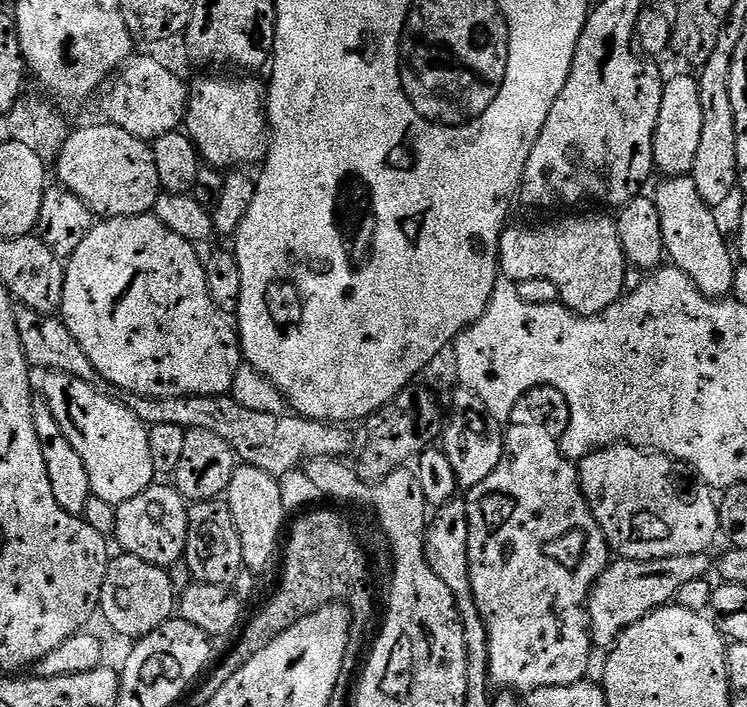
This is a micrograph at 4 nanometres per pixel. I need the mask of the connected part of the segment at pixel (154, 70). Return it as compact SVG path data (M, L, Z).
M136 54L119 69L103 96L107 123L118 125L139 140L155 142L158 138L177 131L185 123L190 88L154 57Z

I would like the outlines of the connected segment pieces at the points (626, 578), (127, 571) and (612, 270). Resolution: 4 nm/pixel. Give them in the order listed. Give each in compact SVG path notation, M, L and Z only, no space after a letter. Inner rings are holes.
M707 555L675 556L661 560L620 558L609 563L606 571L597 578L592 593L588 595L588 623L593 645L597 649L611 649L618 637L630 626L634 626L634 622L673 603L677 599L679 588L686 585L686 582L705 579L711 568L713 571L713 561L711 564L708 559Z
M127 554L117 557L117 560L115 557L108 562L106 578L102 582L99 615L103 623L107 627L109 624L120 636L149 636L154 629L173 619L174 609L178 604L178 593L172 588L171 578L165 569Z
M568 214L565 220L556 220L553 224L540 224L537 228L512 228L505 227L502 238L500 239L500 270L501 273L509 280L517 282L521 280L533 280L534 278L542 278L546 282L554 282L554 286L558 286L560 291L559 303L563 304L578 316L599 316L601 312L605 312L614 301L619 300L624 288L624 268L626 269L626 261L624 251L622 250L622 242L618 238L618 226L615 219L608 216L572 216L576 214Z

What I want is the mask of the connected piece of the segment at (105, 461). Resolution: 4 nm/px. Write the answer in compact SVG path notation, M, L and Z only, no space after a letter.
M61 372L43 378L42 399L50 406L54 418L58 418L62 434L70 438L70 446L78 450L78 458L82 458L82 466L90 474L92 495L118 506L152 487L157 474L150 458L146 425L119 399L111 400L106 393L99 392L96 384L87 384L82 378Z

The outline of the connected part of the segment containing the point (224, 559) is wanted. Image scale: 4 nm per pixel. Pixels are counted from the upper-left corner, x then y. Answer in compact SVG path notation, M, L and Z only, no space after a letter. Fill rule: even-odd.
M219 499L196 502L188 510L188 541L183 563L187 564L197 584L223 584L232 586L240 571L245 569L242 542L234 526L227 503Z

